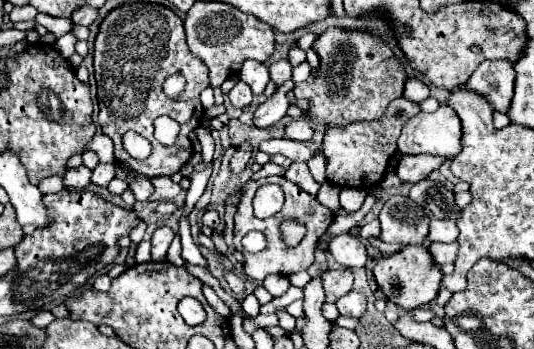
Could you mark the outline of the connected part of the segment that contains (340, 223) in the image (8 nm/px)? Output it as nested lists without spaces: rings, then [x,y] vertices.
[[[363,204],[361,206],[361,210],[357,210],[357,212],[353,212],[351,216],[335,216],[335,220],[333,220],[333,224],[329,226],[329,232],[331,234],[341,234],[341,232],[349,232],[355,224],[359,224],[361,222],[361,218],[367,214],[371,210],[371,206],[369,204]]]

